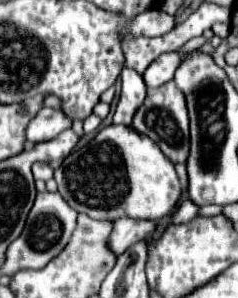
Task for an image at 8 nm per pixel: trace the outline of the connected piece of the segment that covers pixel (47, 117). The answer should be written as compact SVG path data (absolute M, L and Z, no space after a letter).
M43 107L33 121L27 127L27 139L33 143L41 143L41 141L51 141L55 139L61 131L71 127L71 119L65 117L65 113L61 113L61 109L51 109L51 107Z

